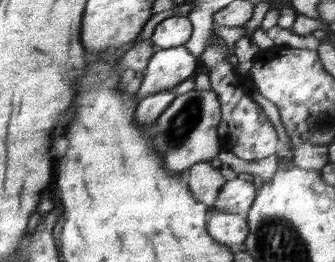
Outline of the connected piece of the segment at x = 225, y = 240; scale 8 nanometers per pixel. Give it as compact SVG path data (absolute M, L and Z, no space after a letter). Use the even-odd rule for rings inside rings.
M211 209L206 229L210 236L221 245L235 245L246 241L250 233L249 222L239 213L223 213Z

